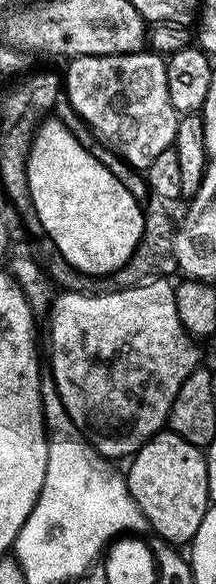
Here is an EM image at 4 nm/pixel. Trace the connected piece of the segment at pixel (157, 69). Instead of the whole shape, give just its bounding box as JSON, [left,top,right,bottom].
[66,53,178,169]

